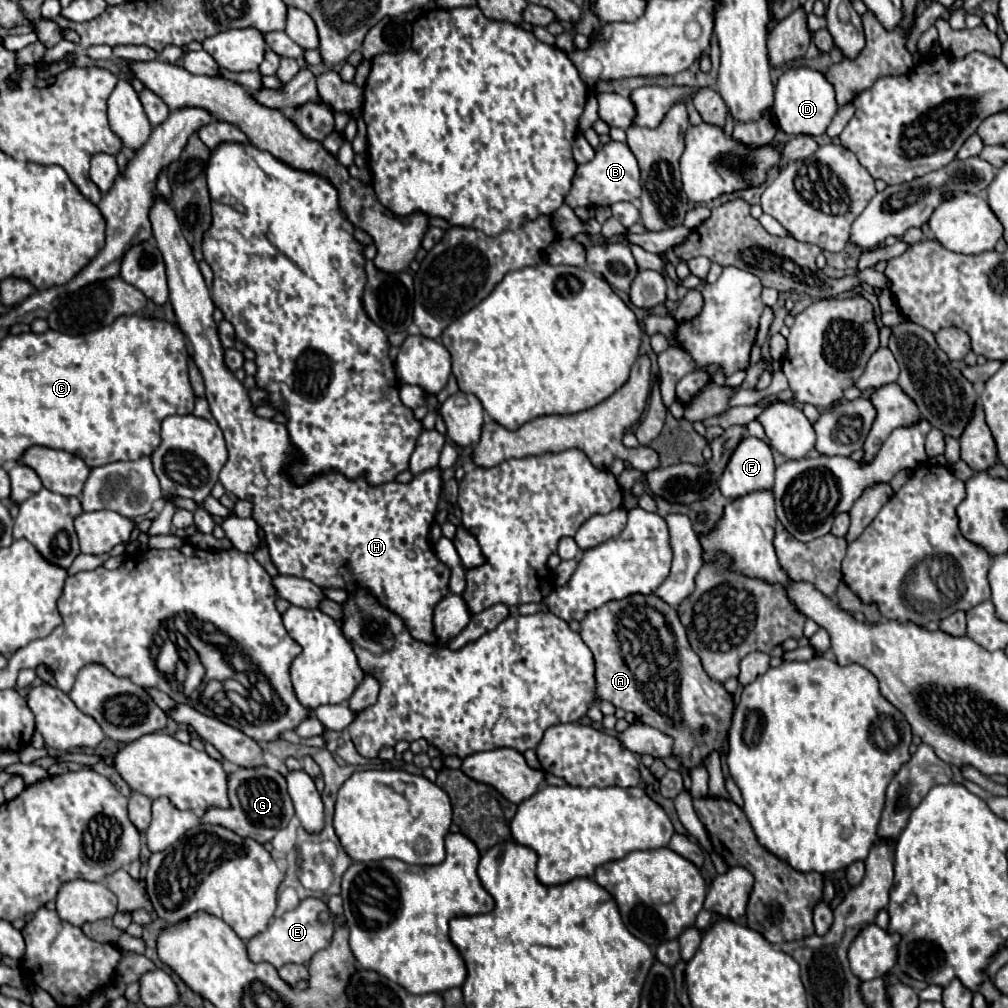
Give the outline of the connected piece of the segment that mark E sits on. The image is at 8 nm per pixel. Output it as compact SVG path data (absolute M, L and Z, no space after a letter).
M308 897L304 901L300 901L300 905L292 911L286 911L282 917L274 917L268 925L266 931L262 931L260 935L252 937L246 945L248 945L248 955L254 963L266 961L270 965L274 965L276 969L280 969L286 963L300 963L300 965L308 965L308 961L312 959L312 955L320 949L326 949L332 941L334 935L334 925L332 919L328 921L320 921L320 913L328 911L328 905L322 899L314 899Z

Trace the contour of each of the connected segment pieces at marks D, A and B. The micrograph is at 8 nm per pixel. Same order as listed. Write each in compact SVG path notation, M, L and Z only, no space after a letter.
M788 69L782 73L774 87L774 105L772 113L776 117L778 127L786 135L810 135L810 137L820 137L824 135L826 127L830 125L832 117L836 115L838 105L834 99L834 89L826 81L826 77L814 69Z
M630 595L626 599L620 599L620 601L610 601L606 605L602 605L600 609L594 609L592 613L588 613L582 621L580 621L580 637L582 641L590 647L592 655L594 655L594 663L596 663L596 673L594 673L594 679L596 679L596 687L594 687L594 693L596 693L596 699L604 699L604 701L610 701L614 707L620 707L624 711L632 711L636 715L636 719L640 723L646 723L654 729L660 729L662 733L668 733L668 737L674 739L674 747L672 747L672 757L680 763L680 773L690 773L692 769L700 767L704 763L704 759L712 753L712 751L718 751L720 755L722 753L728 753L728 731L730 731L730 723L732 723L732 713L734 713L734 697L730 695L730 703L728 703L728 691L724 689L722 683L716 683L712 681L706 671L702 669L700 665L700 659L698 655L690 649L690 643L688 643L688 637L686 637L686 631L676 615L676 611L660 601L658 597L654 595Z
M610 141L602 149L596 151L596 157L584 165L578 165L572 189L566 195L566 205L576 209L576 207L602 207L602 205L612 205L618 201L634 201L640 197L640 169L638 163L628 149L626 143L616 143Z

